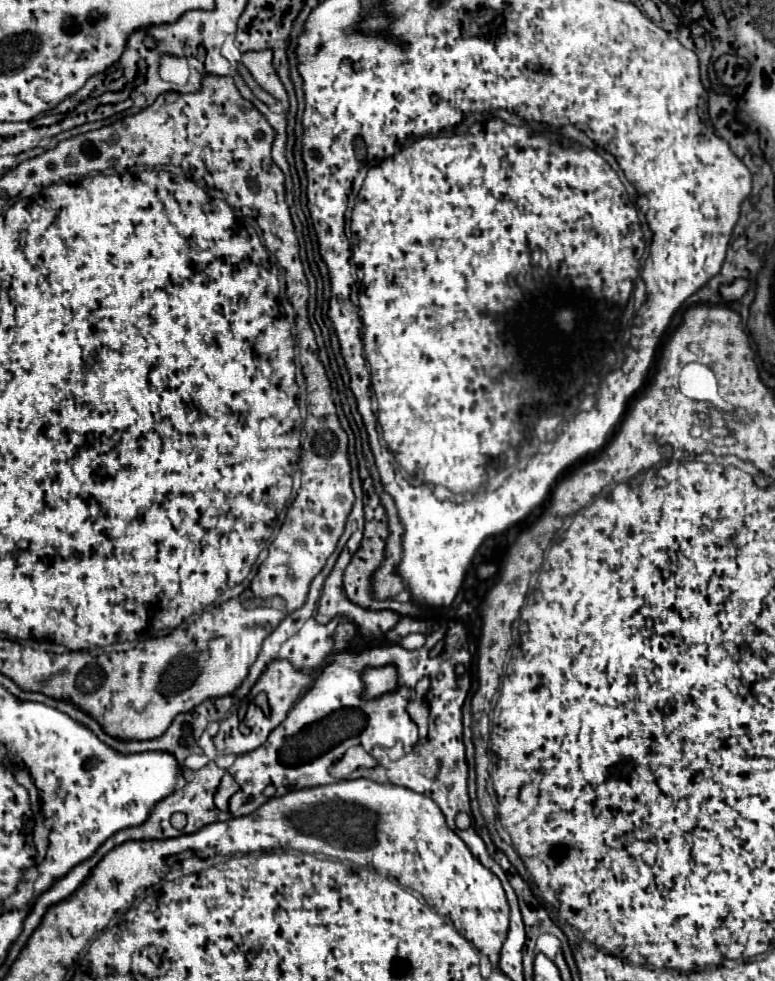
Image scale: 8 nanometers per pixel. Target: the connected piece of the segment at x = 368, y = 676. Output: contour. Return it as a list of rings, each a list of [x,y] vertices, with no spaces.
[[[387,664],[387,668],[367,668],[367,672],[363,672],[363,696],[367,696],[367,700],[373,700],[375,696],[395,692],[399,688],[397,678],[399,674],[393,664]]]

